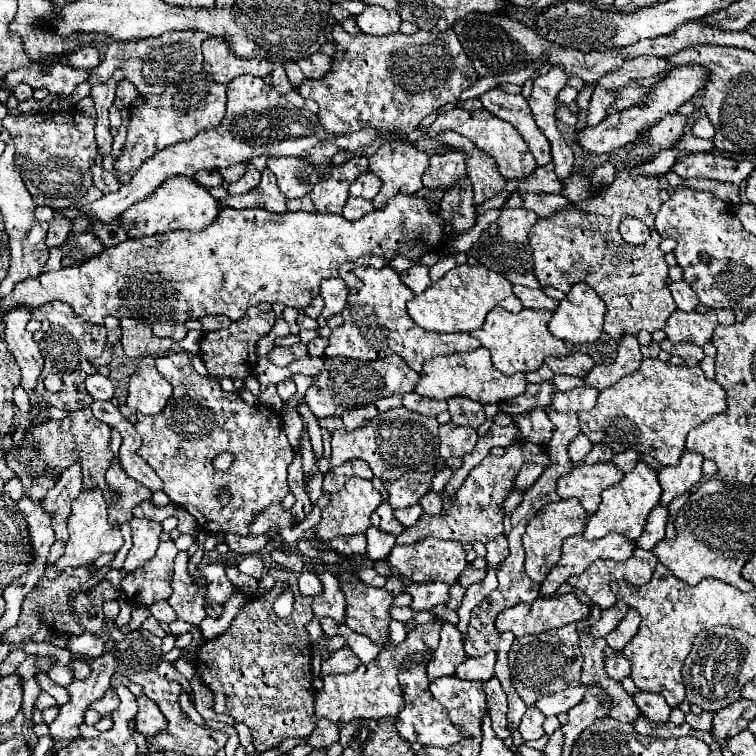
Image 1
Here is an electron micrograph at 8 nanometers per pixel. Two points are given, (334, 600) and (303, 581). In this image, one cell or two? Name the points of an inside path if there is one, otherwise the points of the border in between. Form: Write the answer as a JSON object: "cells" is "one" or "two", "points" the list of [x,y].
{"cells":"two","points":[[313,569],[316,573],[316,576],[320,579],[321,585],[323,586],[322,594],[316,596],[313,599]]}

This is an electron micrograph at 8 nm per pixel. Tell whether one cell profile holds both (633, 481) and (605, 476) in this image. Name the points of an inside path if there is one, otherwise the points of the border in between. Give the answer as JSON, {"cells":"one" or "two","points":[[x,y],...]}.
{"cells":"two","points":[[590,514],[595,513],[598,509],[603,491],[618,484],[622,479],[623,473]]}

